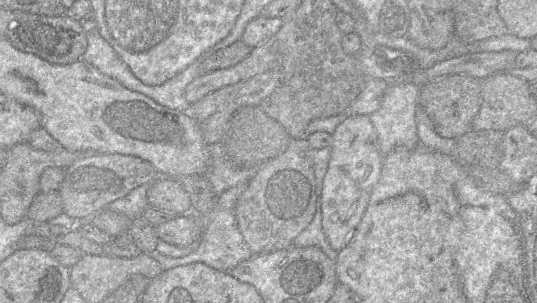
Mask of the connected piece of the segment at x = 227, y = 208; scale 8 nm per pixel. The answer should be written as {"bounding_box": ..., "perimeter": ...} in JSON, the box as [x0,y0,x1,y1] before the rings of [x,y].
{"bounding_box":[156,182,254,273],"perimeter":[[[248,182],[238,184],[225,191],[217,198],[215,208],[210,214],[204,217],[205,227],[203,228],[203,235],[197,250],[180,258],[156,255],[159,264],[164,270],[163,272],[179,266],[202,263],[221,272],[229,273],[238,264],[254,255],[244,240],[236,218],[237,202],[243,192],[247,189],[247,186]]]}

